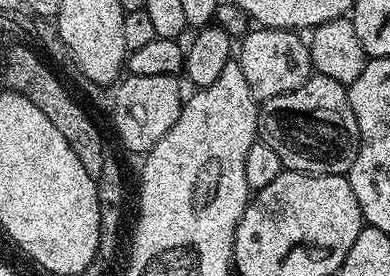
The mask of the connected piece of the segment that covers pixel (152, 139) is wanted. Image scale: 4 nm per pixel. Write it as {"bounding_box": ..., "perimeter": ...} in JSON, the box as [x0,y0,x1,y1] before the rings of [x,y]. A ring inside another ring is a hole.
{"bounding_box":[115,74,185,156],"perimeter":[[[131,74],[118,83],[119,91],[115,94],[115,134],[125,149],[132,150],[138,156],[146,156],[157,140],[161,140],[161,136],[165,136],[165,132],[177,124],[177,116],[181,116],[185,101],[179,80],[173,74]]]}

